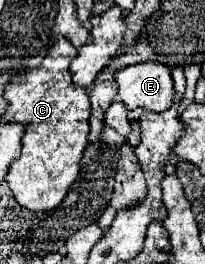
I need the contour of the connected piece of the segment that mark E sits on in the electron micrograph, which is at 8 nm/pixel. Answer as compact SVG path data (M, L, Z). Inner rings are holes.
M135 63L123 67L115 73L115 81L119 85L119 97L127 109L143 107L145 111L165 111L173 103L173 79L171 67L163 63Z

